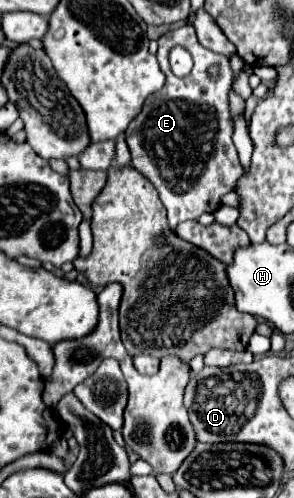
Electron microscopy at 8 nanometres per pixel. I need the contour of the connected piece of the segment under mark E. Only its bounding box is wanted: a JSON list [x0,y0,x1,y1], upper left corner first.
[126,25,242,231]

